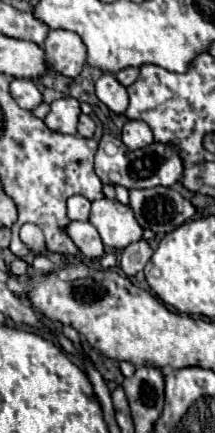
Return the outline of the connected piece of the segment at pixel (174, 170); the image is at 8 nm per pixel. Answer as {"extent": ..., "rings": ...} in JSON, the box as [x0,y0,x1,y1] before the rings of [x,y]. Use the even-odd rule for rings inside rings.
{"extent":[94,135,184,189],"rings":[[[104,135],[104,139],[100,141],[98,153],[94,157],[94,169],[96,175],[100,177],[102,183],[112,183],[112,185],[122,185],[126,189],[148,189],[148,187],[156,187],[156,185],[164,185],[164,187],[172,187],[176,181],[182,179],[184,173],[184,161],[178,153],[178,147],[174,143],[150,143],[144,149],[136,149],[130,151],[118,137],[112,135]],[[110,141],[118,147],[116,155],[106,155],[104,151],[104,143]]]}

